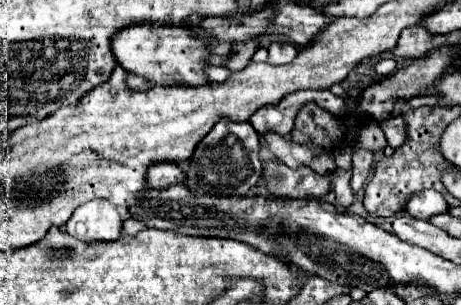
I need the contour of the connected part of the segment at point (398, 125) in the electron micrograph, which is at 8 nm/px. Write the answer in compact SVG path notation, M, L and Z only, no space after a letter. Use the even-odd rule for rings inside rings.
M390 117L390 119L382 121L380 127L382 127L382 131L384 131L390 147L396 149L396 147L404 145L404 141L406 141L408 135L406 135L406 121L402 117Z

